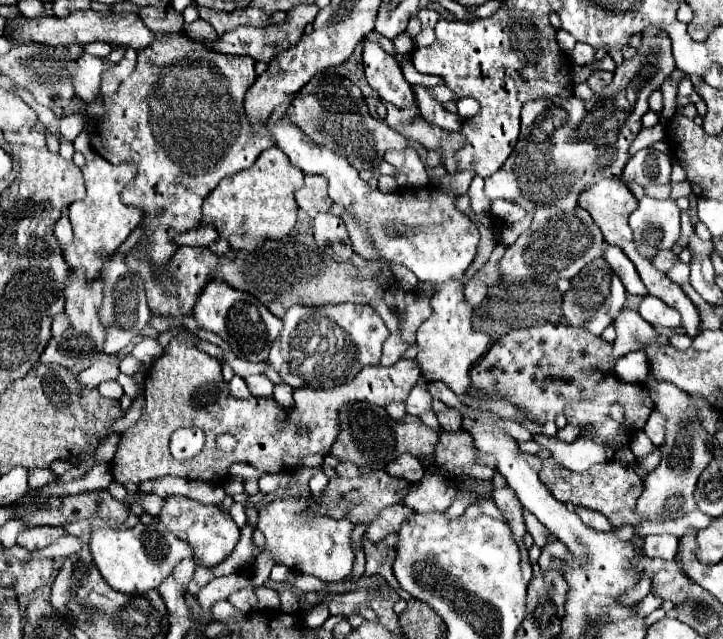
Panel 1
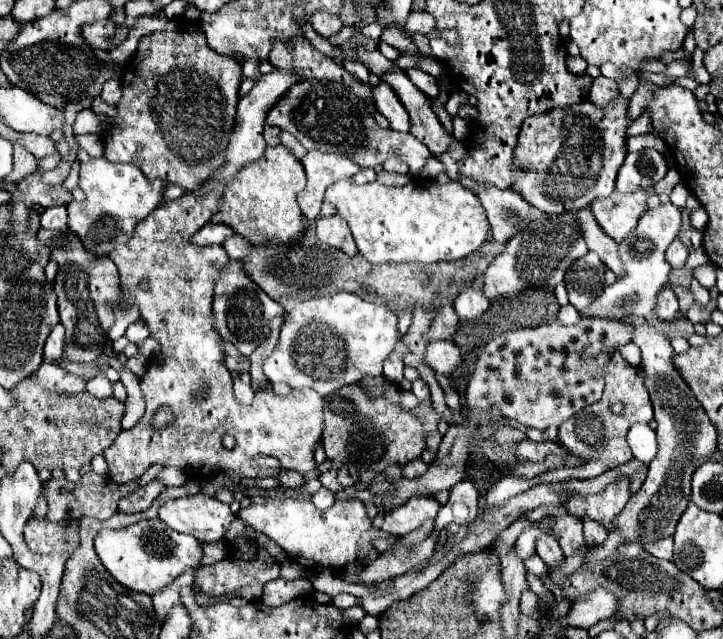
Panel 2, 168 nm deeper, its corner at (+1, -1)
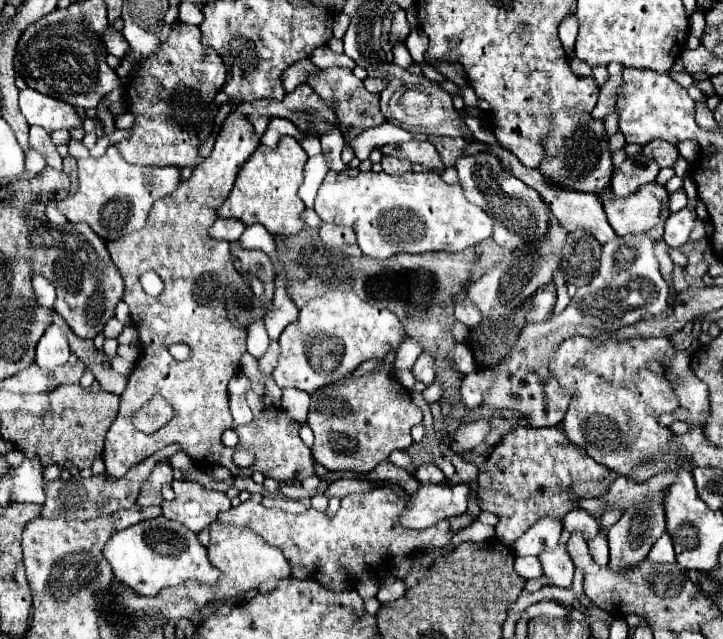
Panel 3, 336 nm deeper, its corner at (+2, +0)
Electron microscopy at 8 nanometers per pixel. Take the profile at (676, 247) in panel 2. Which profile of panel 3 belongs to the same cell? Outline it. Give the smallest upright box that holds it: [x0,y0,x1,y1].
[664,206,696,248]

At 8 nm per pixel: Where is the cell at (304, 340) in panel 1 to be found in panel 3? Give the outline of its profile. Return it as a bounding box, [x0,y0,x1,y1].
[274,292,404,394]

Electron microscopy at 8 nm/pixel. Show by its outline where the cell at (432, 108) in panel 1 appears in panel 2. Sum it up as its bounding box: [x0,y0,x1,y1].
[405,69,439,99]

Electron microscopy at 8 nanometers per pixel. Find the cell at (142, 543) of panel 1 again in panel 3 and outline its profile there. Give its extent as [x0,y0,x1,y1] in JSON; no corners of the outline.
[104,516,220,596]

